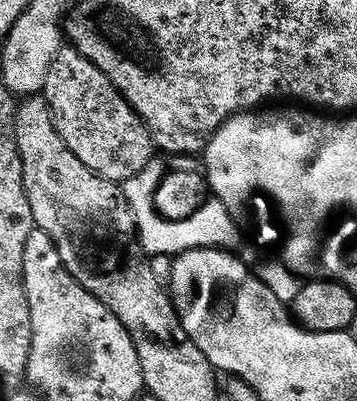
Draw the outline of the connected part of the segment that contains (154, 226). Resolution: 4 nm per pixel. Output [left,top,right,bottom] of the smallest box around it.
[121,155,241,257]

